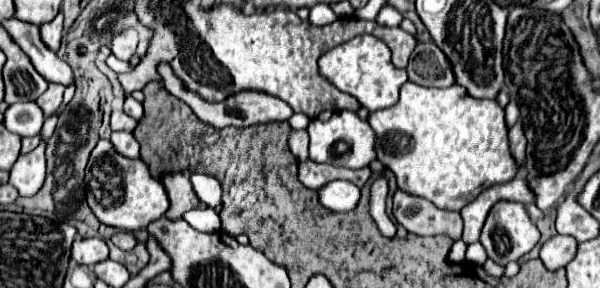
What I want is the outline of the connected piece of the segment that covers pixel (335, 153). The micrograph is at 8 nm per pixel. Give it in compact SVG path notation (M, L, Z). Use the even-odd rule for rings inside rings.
M336 111L328 121L312 119L308 127L310 135L310 159L318 163L328 163L334 167L362 169L376 159L376 135L368 121L362 121L356 113Z

